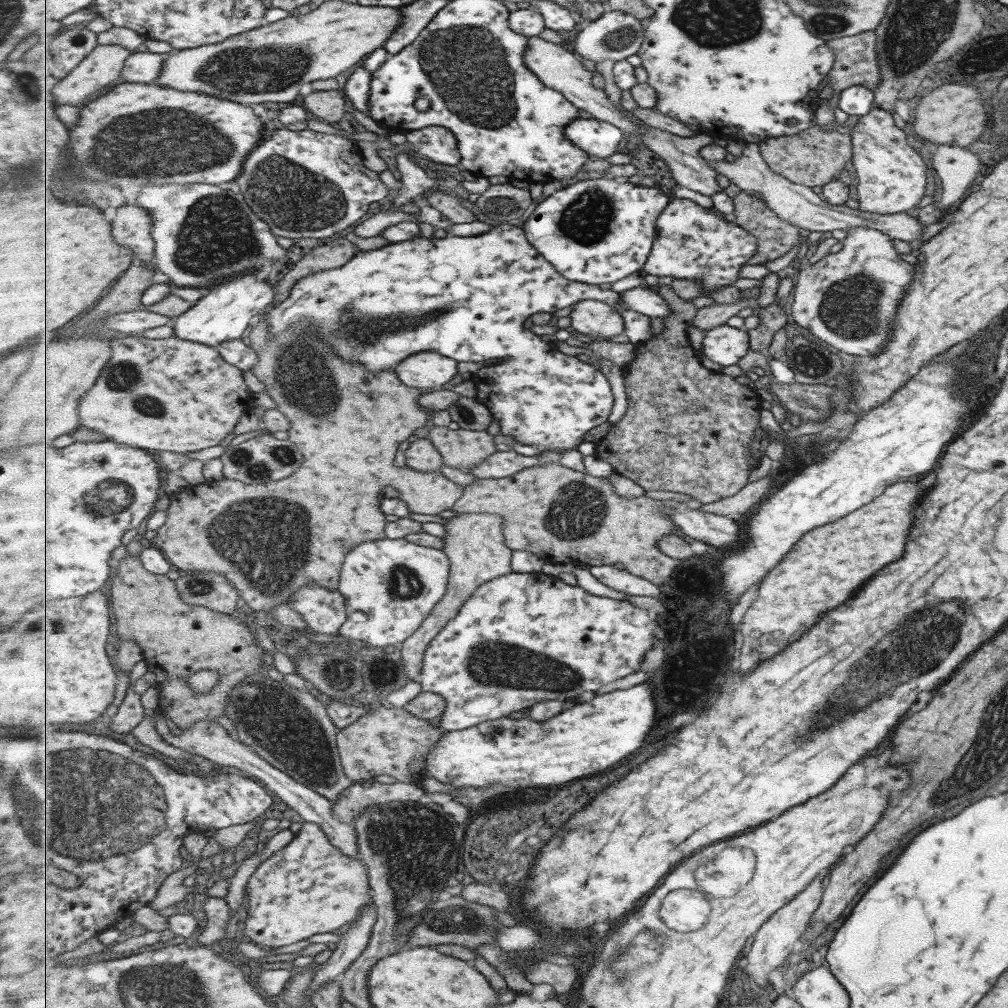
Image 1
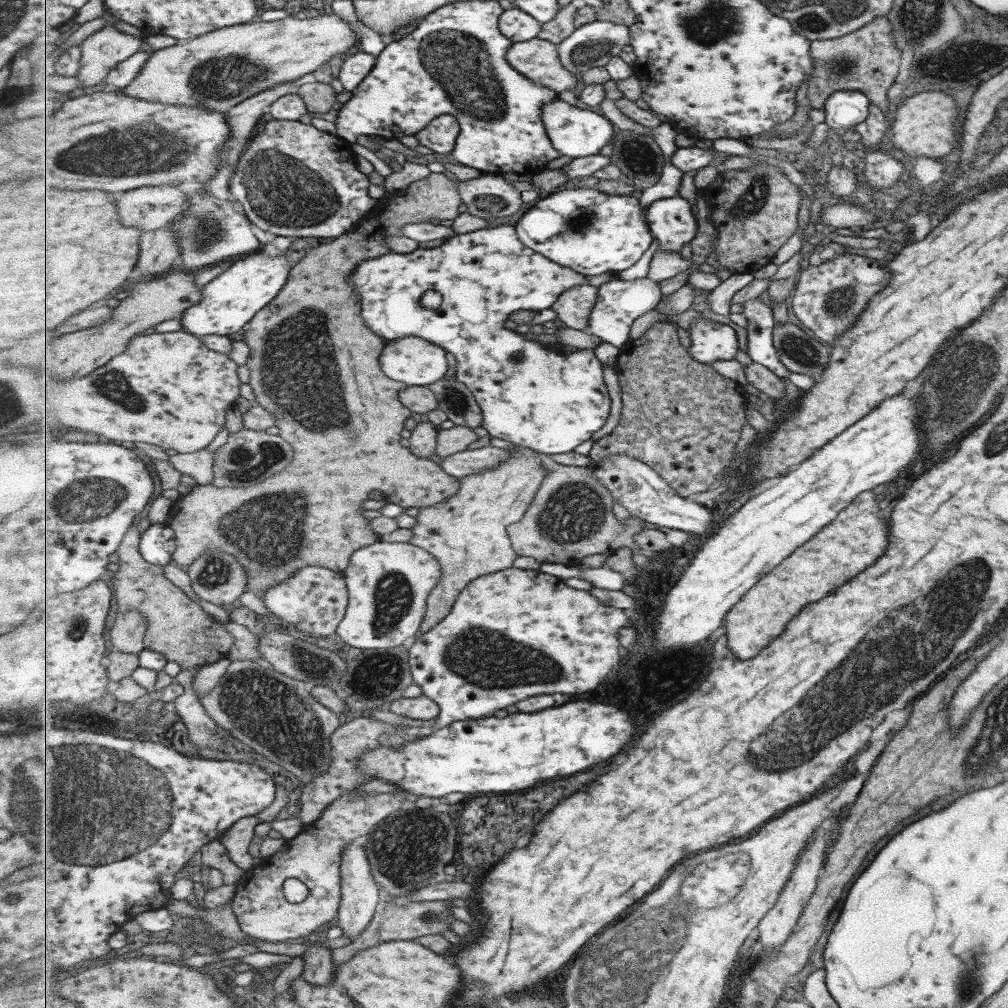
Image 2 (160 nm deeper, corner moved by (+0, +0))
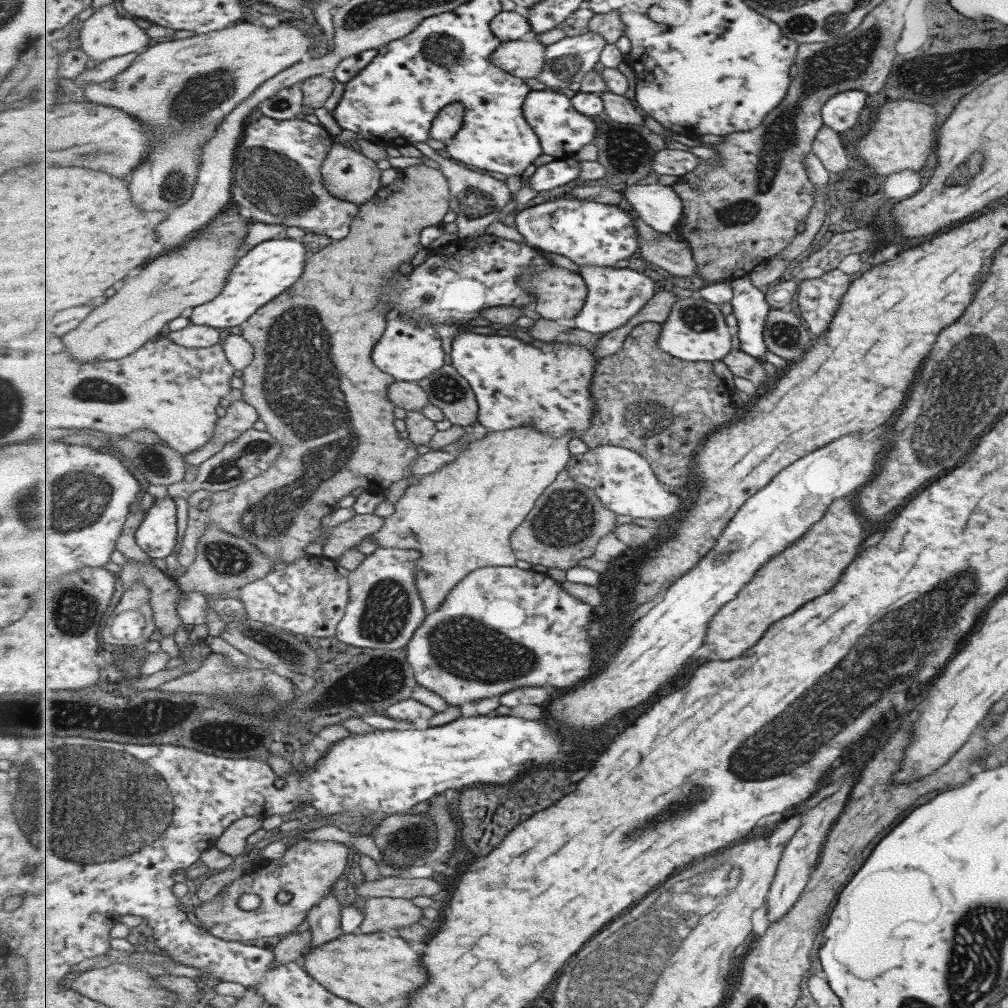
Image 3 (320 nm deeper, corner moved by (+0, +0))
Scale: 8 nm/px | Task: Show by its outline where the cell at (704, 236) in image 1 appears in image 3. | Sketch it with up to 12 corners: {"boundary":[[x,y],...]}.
{"boundary":[[672,186],[621,191],[638,216],[661,233],[677,230],[683,199]]}

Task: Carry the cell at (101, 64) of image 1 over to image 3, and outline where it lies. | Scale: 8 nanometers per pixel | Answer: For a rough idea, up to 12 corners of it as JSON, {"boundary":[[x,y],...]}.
{"boundary":[[115,4],[73,29],[96,64],[145,51],[146,29]]}

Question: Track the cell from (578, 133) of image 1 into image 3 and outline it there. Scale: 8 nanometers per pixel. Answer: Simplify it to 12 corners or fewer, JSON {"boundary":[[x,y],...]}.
{"boundary":[[531,91],[523,114],[543,152],[571,157],[598,123],[572,98]]}

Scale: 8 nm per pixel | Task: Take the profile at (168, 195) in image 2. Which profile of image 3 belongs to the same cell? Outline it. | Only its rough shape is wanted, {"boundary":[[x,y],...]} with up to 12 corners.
{"boundary":[[242,21],[143,51],[82,88],[162,136],[143,210],[190,200],[216,124],[313,46]]}

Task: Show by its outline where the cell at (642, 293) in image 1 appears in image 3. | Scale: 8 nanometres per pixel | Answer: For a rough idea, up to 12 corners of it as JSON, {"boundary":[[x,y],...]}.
{"boundary":[[579,266],[588,286],[575,326],[609,334],[657,294],[631,268]]}

